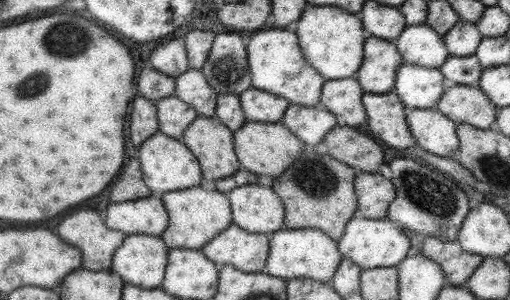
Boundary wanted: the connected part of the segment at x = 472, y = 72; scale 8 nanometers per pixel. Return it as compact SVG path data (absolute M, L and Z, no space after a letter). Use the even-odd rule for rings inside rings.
M471 54L469 56L449 55L446 62L438 70L447 84L478 87L483 69L478 64L478 58Z

